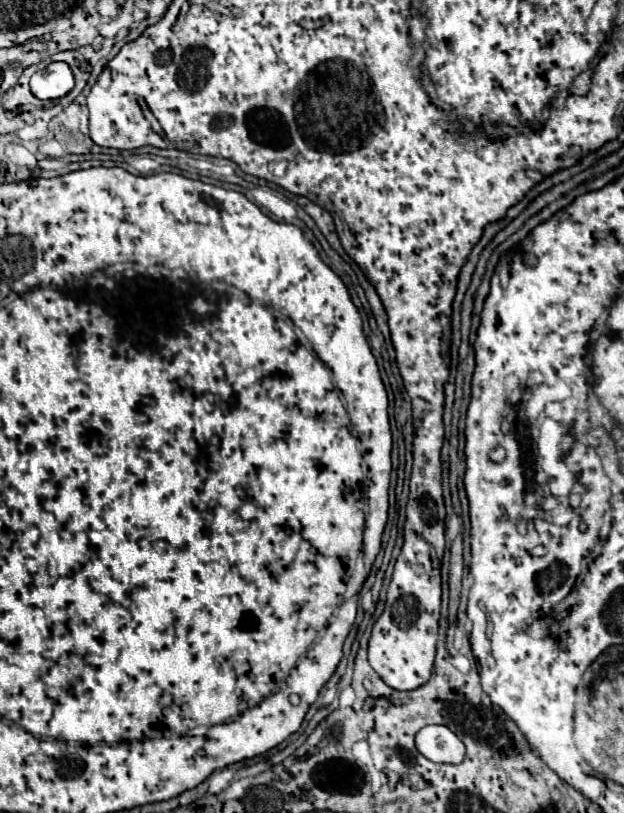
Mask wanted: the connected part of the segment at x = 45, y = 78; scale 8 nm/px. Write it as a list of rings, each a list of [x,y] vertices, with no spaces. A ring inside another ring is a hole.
[[[50,63],[42,71],[36,71],[30,79],[30,89],[38,99],[60,99],[74,87],[74,77],[68,65]]]

